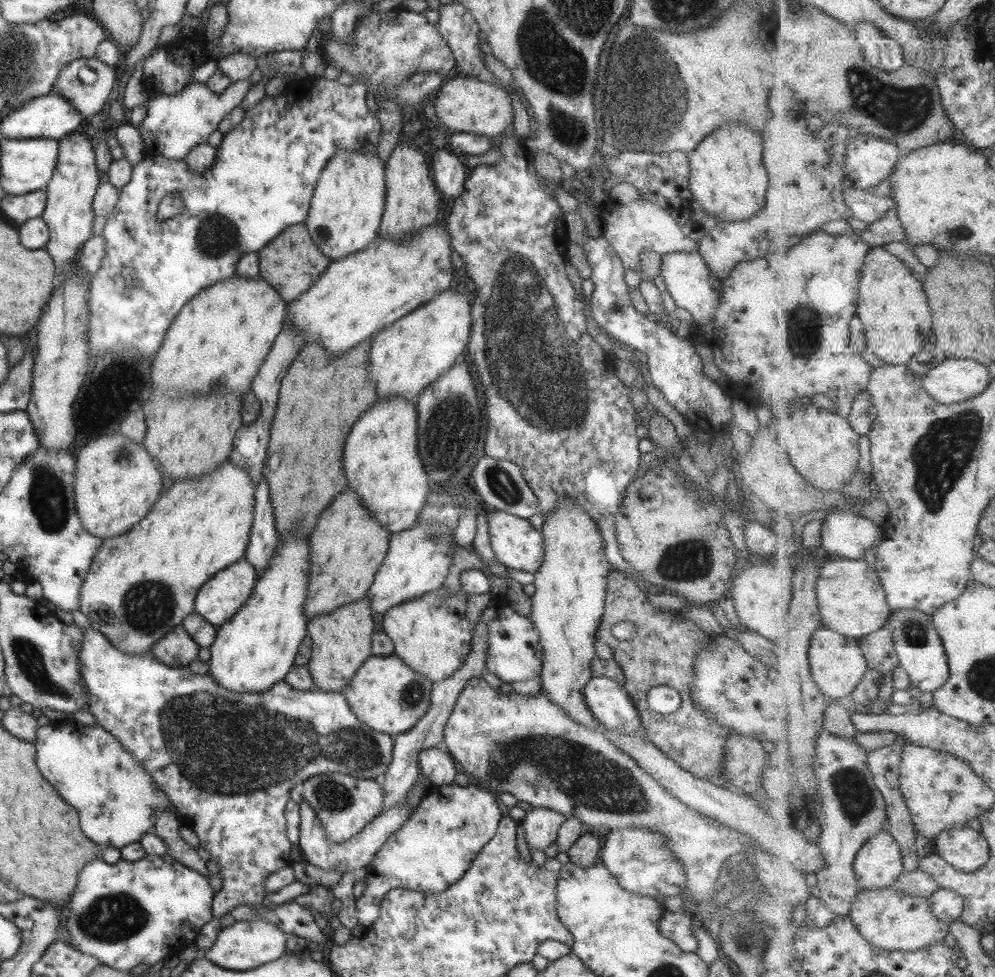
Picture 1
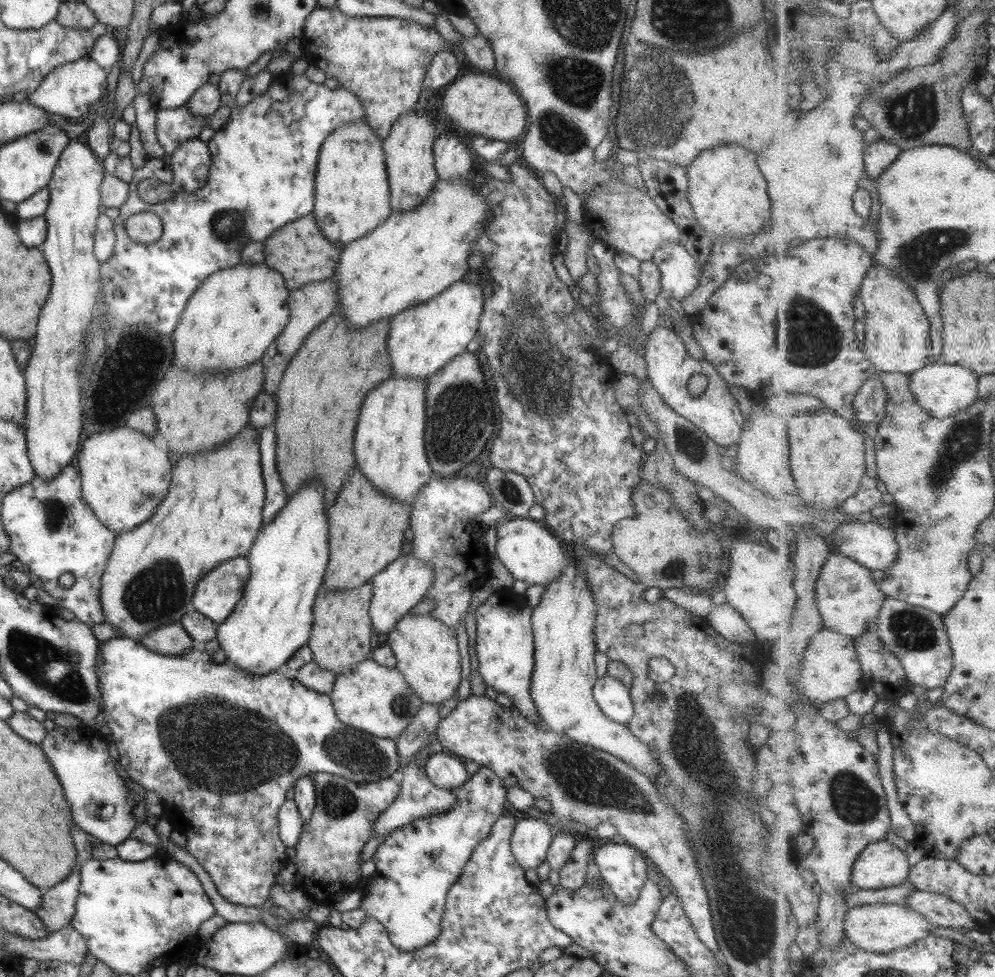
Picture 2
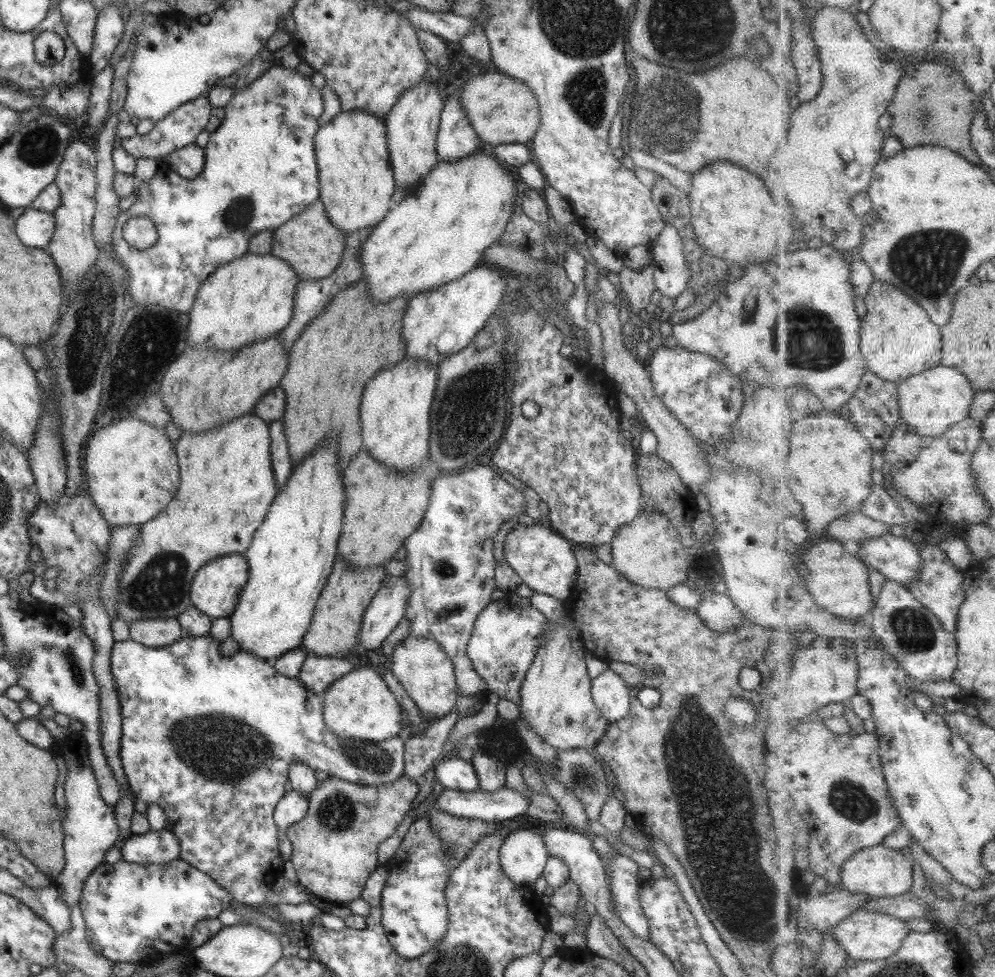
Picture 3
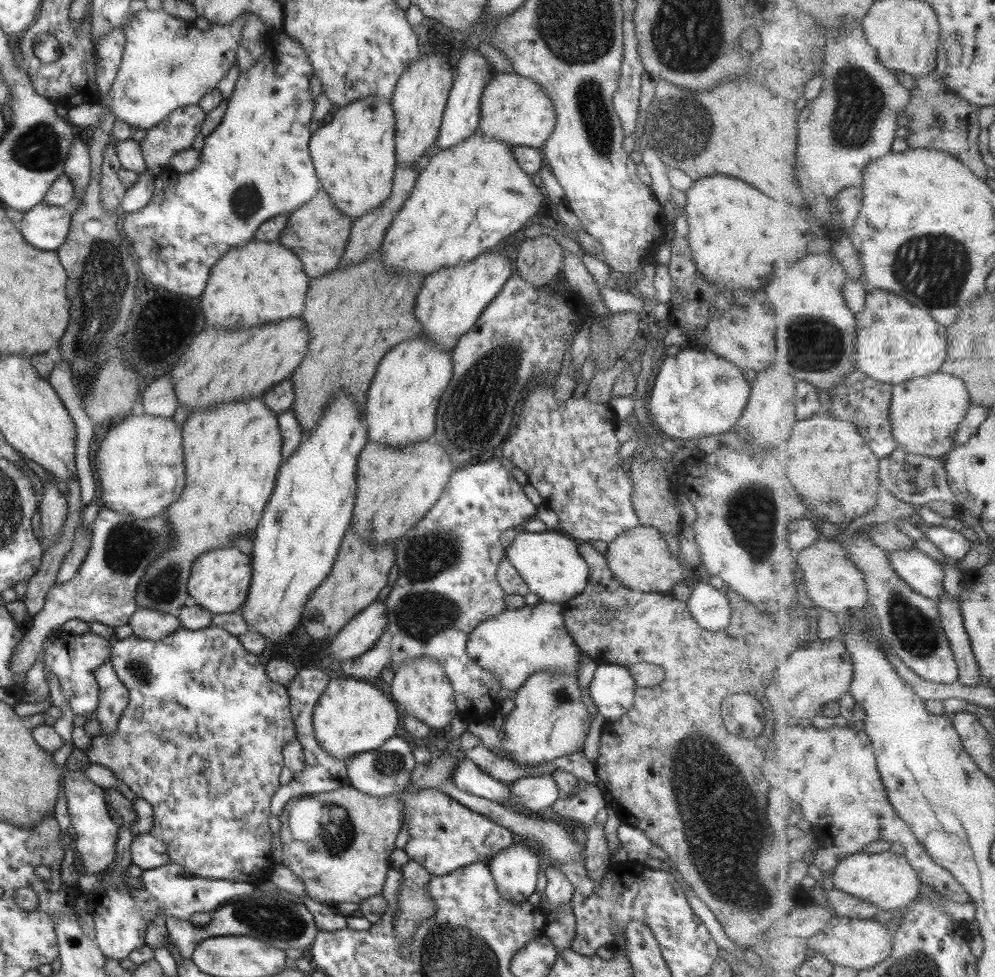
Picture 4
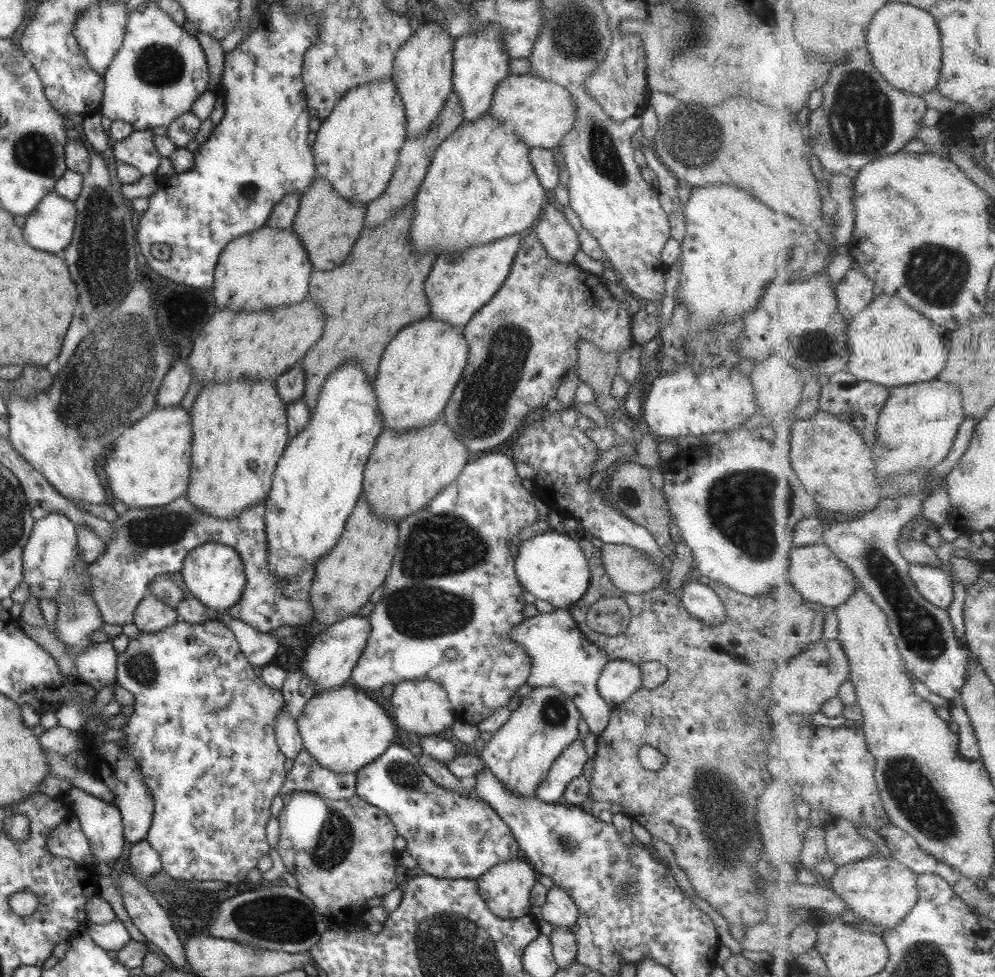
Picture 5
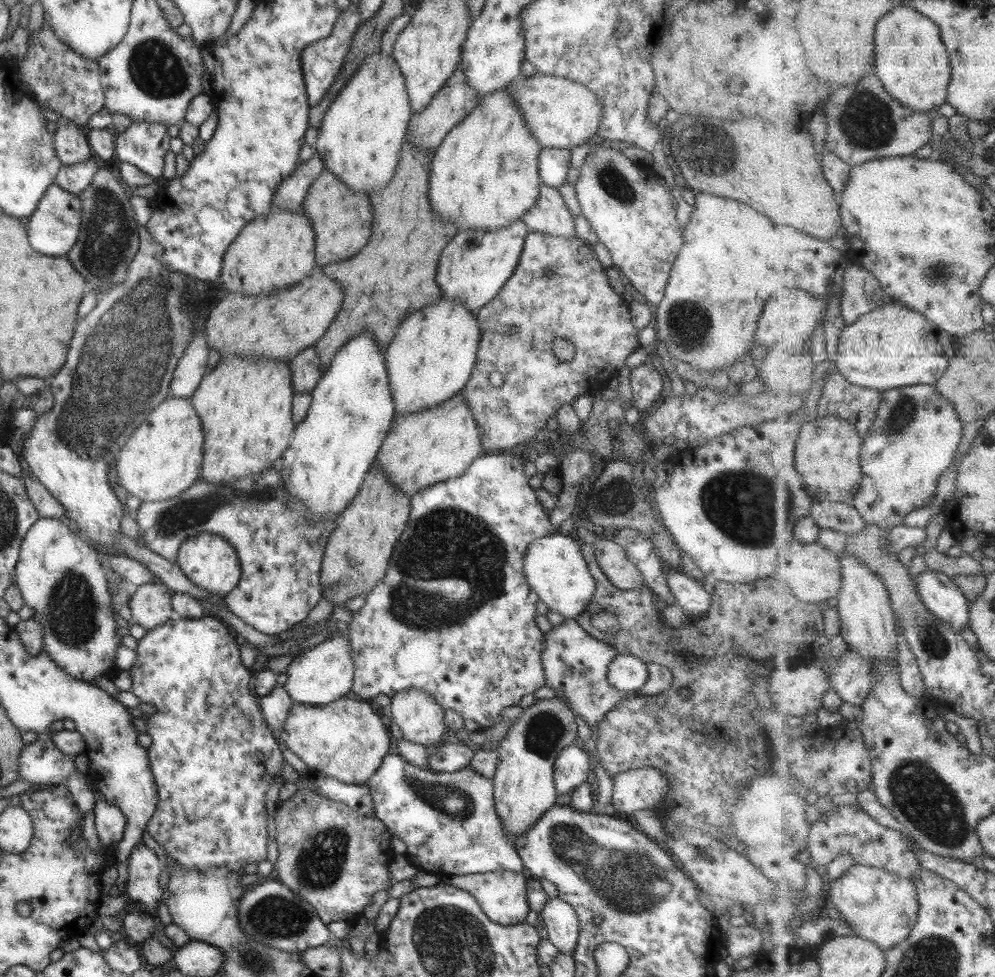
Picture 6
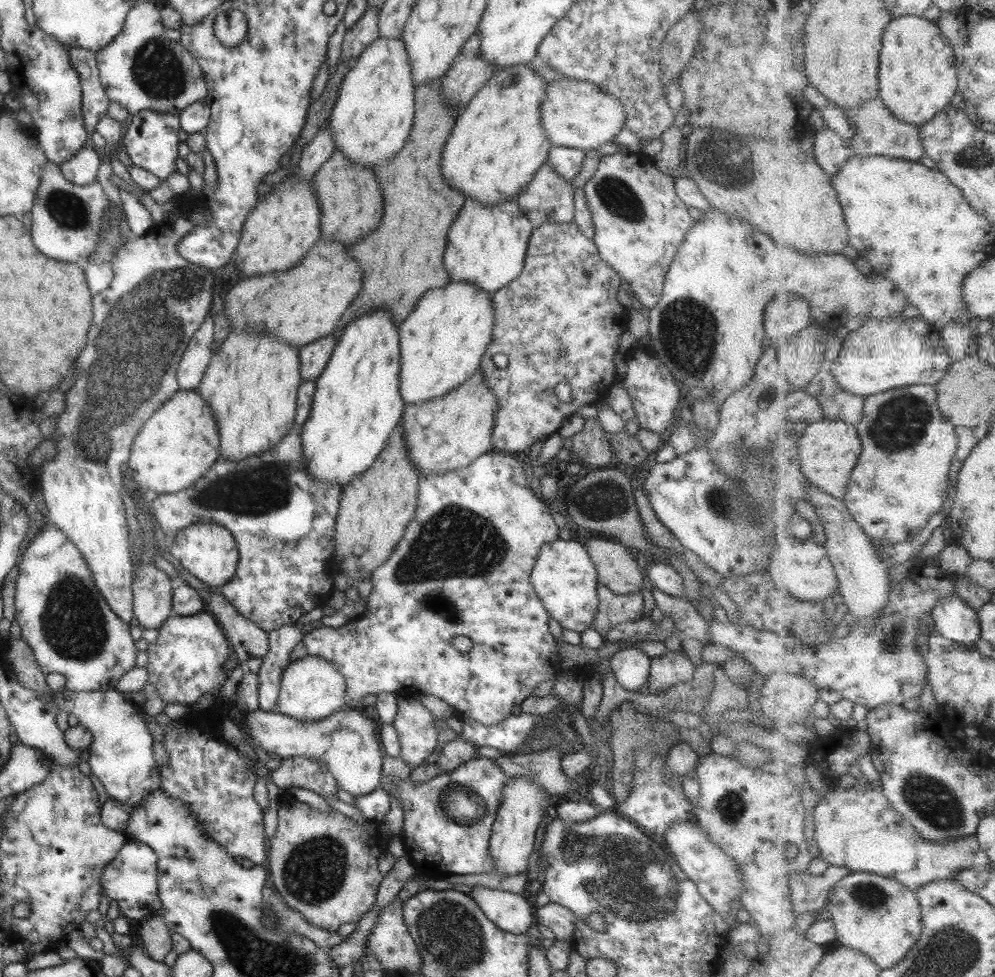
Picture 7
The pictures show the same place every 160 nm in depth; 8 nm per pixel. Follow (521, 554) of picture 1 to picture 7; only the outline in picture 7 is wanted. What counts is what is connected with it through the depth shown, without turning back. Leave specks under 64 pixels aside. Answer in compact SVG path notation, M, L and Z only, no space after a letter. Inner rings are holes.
M557 539L541 545L530 572L530 583L548 615L554 618L561 628L578 633L585 628L592 628L598 603L597 580L596 570L584 545L570 539Z

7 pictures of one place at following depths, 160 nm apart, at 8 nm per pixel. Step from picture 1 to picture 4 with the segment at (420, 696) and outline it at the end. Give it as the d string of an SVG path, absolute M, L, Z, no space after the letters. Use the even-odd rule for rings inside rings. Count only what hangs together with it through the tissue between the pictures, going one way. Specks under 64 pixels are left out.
M344 676L328 680L312 713L315 742L331 759L341 762L357 753L381 747L383 742L396 734L398 722L395 706L379 688L368 681Z

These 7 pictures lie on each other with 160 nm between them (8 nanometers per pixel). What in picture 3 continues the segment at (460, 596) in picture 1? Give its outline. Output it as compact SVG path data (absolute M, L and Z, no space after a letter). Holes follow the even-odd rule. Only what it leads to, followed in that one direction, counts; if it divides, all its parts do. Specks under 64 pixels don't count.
M407 635L403 640L395 643L388 663L390 671L396 676L422 716L441 718L454 709L455 699L458 696L454 666L435 640L429 637Z

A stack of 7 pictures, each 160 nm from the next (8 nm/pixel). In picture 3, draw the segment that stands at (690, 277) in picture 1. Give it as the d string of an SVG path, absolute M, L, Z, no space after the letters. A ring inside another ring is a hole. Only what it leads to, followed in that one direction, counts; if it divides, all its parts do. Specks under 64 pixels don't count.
M666 225L650 250L655 289L667 298L679 296L687 285L689 269L683 258L681 237L675 228Z

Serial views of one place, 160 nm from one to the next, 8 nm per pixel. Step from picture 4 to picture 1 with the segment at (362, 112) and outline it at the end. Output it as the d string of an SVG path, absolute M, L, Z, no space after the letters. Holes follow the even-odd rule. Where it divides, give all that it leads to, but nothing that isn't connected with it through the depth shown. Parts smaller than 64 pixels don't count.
M340 150L323 167L303 224L311 243L331 261L367 249L378 236L385 202L384 163L375 154Z

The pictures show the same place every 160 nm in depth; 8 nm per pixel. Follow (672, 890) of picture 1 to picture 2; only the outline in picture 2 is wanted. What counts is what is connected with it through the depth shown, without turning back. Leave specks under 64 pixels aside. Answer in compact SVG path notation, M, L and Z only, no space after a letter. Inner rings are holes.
M608 840L599 843L592 862L618 901L631 904L640 894L643 883L647 880L647 870L657 870L647 864L647 860L634 847L620 840Z

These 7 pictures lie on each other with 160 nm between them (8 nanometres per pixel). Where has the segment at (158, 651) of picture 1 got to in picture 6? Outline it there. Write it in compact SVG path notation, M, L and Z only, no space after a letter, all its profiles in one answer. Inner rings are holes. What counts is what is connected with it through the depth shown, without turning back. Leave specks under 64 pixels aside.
M160 582L134 588L128 605L132 623L147 631L174 617L169 589Z

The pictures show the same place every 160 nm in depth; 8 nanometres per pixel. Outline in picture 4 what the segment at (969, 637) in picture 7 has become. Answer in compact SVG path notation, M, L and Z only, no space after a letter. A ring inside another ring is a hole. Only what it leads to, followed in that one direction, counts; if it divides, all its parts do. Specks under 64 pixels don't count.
M899 549L890 553L897 574L919 594L938 600L946 593L946 571L939 561L915 549Z

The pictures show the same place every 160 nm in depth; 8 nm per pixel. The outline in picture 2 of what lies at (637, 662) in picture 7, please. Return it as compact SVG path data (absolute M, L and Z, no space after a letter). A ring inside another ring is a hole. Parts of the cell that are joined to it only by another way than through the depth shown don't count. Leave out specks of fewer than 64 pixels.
M609 676L597 677L592 686L592 698L601 713L612 722L627 725L633 717L629 686Z

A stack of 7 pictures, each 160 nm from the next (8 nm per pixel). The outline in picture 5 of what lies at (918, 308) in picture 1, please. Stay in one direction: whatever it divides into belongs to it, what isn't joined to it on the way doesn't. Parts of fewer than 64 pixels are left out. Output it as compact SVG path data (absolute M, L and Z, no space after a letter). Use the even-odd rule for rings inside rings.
M880 291L848 325L850 362L846 370L861 380L876 382L889 389L933 381L946 368L951 356L950 333L946 326L934 323L901 297Z

